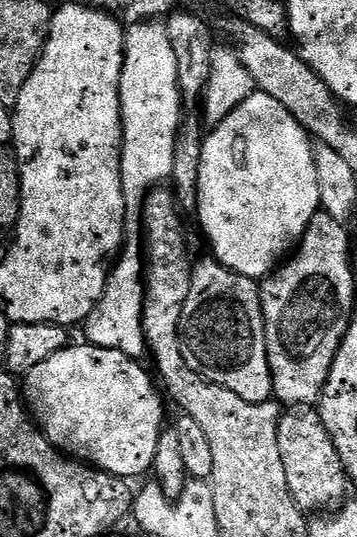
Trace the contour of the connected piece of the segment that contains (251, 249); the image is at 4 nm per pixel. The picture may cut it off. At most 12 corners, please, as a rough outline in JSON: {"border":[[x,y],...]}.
{"border":[[261,92],[202,143],[217,261],[268,278],[322,201],[315,143]]}

